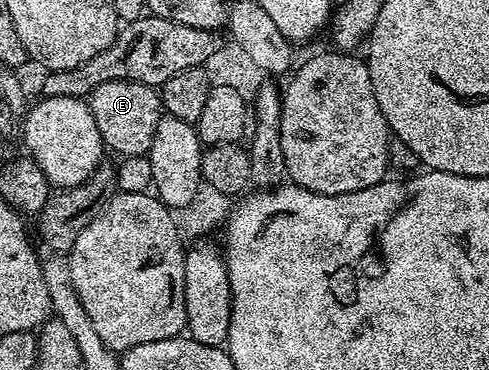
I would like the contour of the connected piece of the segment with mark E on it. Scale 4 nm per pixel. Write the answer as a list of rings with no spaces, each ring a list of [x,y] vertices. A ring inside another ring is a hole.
[[[107,81],[88,97],[91,115],[98,125],[105,147],[121,157],[147,155],[158,120],[163,113],[159,91],[136,81]]]

